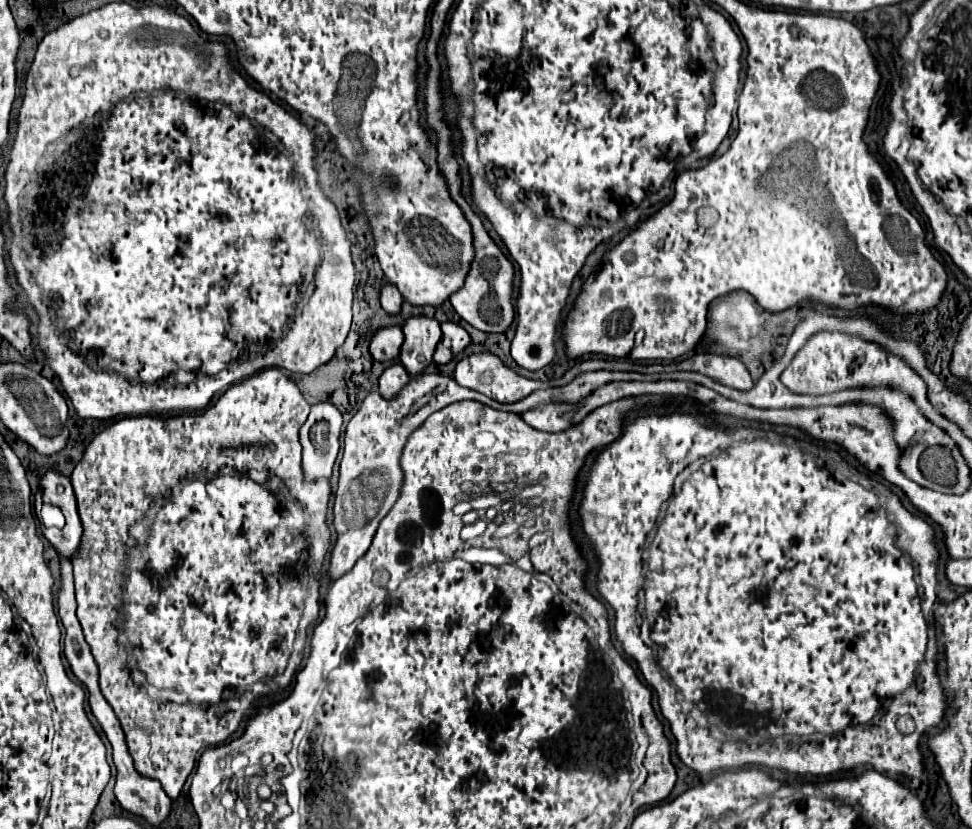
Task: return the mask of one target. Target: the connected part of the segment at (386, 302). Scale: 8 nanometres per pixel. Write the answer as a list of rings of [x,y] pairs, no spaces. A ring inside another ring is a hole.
[[[389,281],[383,283],[379,297],[381,297],[381,307],[383,307],[387,313],[391,313],[391,315],[399,313],[401,303],[403,303],[403,297],[401,297],[401,293],[397,291],[397,287],[395,287],[393,283],[389,283]]]

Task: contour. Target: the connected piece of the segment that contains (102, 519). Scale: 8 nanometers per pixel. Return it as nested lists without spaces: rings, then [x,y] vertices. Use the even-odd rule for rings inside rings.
[[[265,369],[265,371],[261,371],[261,373],[257,373],[257,375],[253,375],[253,377],[249,377],[249,379],[245,379],[245,381],[241,381],[241,383],[237,383],[237,385],[233,385],[231,389],[227,389],[219,400],[208,407],[205,411],[198,414],[177,414],[178,416],[159,416],[159,417],[147,417],[147,415],[143,415],[143,417],[125,417],[125,419],[119,419],[119,421],[115,421],[115,423],[111,423],[107,429],[103,429],[99,435],[95,435],[93,439],[91,439],[91,443],[85,447],[85,453],[83,453],[83,457],[81,457],[81,461],[75,465],[75,469],[73,469],[73,473],[71,473],[71,483],[73,483],[73,489],[75,489],[75,497],[77,497],[77,507],[79,507],[79,517],[81,517],[81,523],[83,523],[83,537],[81,537],[81,545],[79,545],[79,549],[77,549],[77,553],[73,555],[73,571],[75,571],[75,595],[77,595],[77,617],[79,617],[79,623],[81,623],[81,627],[83,627],[83,633],[85,633],[85,641],[89,643],[89,647],[91,647],[91,653],[93,653],[93,657],[95,657],[95,661],[97,661],[97,665],[99,665],[99,675],[101,675],[101,679],[99,679],[99,683],[101,683],[101,691],[103,691],[103,695],[105,695],[105,699],[109,701],[109,705],[113,707],[113,711],[115,711],[115,715],[117,715],[117,719],[121,721],[121,727],[123,727],[123,731],[125,731],[125,737],[127,737],[127,747],[129,747],[129,753],[131,753],[131,757],[133,757],[133,761],[135,761],[135,769],[141,773],[141,775],[145,775],[145,777],[151,777],[151,779],[157,779],[159,783],[161,783],[161,787],[163,787],[163,791],[171,797],[171,799],[177,799],[179,797],[179,791],[181,791],[181,787],[183,787],[183,783],[185,783],[185,779],[191,775],[191,771],[193,771],[193,767],[195,767],[195,761],[197,761],[197,757],[205,751],[205,749],[209,749],[209,747],[217,747],[217,745],[223,745],[237,729],[239,729],[239,725],[241,725],[241,721],[243,721],[243,715],[249,715],[249,711],[255,707],[255,703],[257,701],[251,701],[251,693],[253,693],[253,689],[249,689],[251,685],[255,685],[255,683],[259,683],[259,681],[265,681],[265,679],[273,679],[273,677],[277,677],[277,675],[281,675],[285,669],[285,675],[283,677],[277,677],[277,679],[273,679],[273,681],[269,681],[269,683],[265,683],[267,685],[267,689],[285,689],[289,683],[291,683],[291,679],[293,679],[293,675],[295,675],[295,671],[299,669],[299,663],[301,663],[301,659],[303,659],[303,649],[305,649],[305,643],[307,641],[307,627],[319,617],[319,587],[321,587],[321,580],[323,577],[323,566],[327,558],[327,554],[331,550],[330,544],[330,530],[326,524],[326,515],[328,511],[328,503],[331,499],[331,485],[329,485],[329,479],[321,479],[321,481],[313,481],[313,483],[307,483],[303,477],[305,477],[305,473],[303,473],[303,469],[301,469],[301,453],[303,453],[303,447],[301,447],[301,443],[299,443],[299,425],[301,423],[305,423],[305,419],[307,419],[307,415],[309,415],[309,403],[305,401],[305,397],[303,397],[303,393],[299,391],[299,387],[291,381],[291,379],[287,379],[279,369]],[[242,445],[257,445],[259,449],[261,449],[261,453],[263,453],[263,457],[261,457],[261,461],[263,462],[264,469],[268,474],[268,478],[263,484],[255,483],[249,475],[245,475],[245,473],[239,473],[239,471],[235,471],[233,467],[229,467],[227,471],[219,471],[213,479],[209,479],[209,481],[192,481],[196,478],[197,466],[199,465],[198,461],[199,457],[208,457],[210,454],[210,448],[217,447],[218,449],[226,449],[231,447],[237,447]],[[183,480],[183,483],[179,485],[179,489],[175,491],[175,493],[169,493],[171,491],[171,487],[173,485],[177,485]],[[165,493],[169,493],[167,497],[165,497],[165,503],[163,503],[163,507],[155,513],[155,517],[153,517],[153,521],[151,521],[151,525],[147,527],[147,541],[145,541],[145,545],[137,545],[135,547],[135,551],[137,551],[137,555],[129,555],[129,567],[127,567],[127,549],[131,547],[131,545],[135,545],[133,541],[131,541],[131,537],[129,537],[129,527],[133,525],[133,523],[137,523],[139,519],[143,519],[143,515],[145,515],[145,511],[149,509],[149,505],[155,501],[155,499],[159,499],[161,495],[165,495]],[[145,679],[147,679],[147,683],[149,685],[153,685],[153,687],[157,687],[157,689],[173,689],[173,691],[177,691],[177,693],[181,693],[181,695],[185,695],[187,699],[195,699],[195,703],[183,703],[183,705],[175,705],[175,703],[161,703],[161,705],[157,705],[157,703],[153,703],[151,699],[149,699],[149,695],[145,693]],[[231,689],[235,689],[235,691],[239,691],[239,693],[243,693],[241,695],[241,699],[231,699],[231,701],[227,701],[227,703],[219,703],[221,701],[221,697],[223,697],[223,693],[225,691],[231,691]]]

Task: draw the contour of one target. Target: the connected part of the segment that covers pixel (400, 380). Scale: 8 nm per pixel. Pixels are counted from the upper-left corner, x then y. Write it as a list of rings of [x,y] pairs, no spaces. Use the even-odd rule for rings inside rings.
[[[395,363],[395,365],[387,367],[381,373],[381,377],[379,377],[379,393],[383,397],[395,397],[399,393],[399,389],[405,385],[405,381],[409,381],[409,375],[407,375],[405,367]]]

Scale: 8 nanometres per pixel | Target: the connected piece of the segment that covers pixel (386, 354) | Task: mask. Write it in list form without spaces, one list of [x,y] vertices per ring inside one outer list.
[[[391,325],[391,327],[381,327],[373,333],[369,349],[377,361],[389,361],[389,359],[395,359],[399,355],[401,343],[403,343],[401,327]]]

